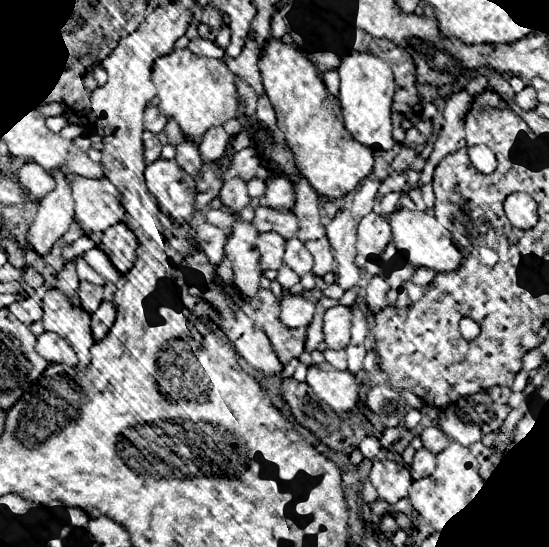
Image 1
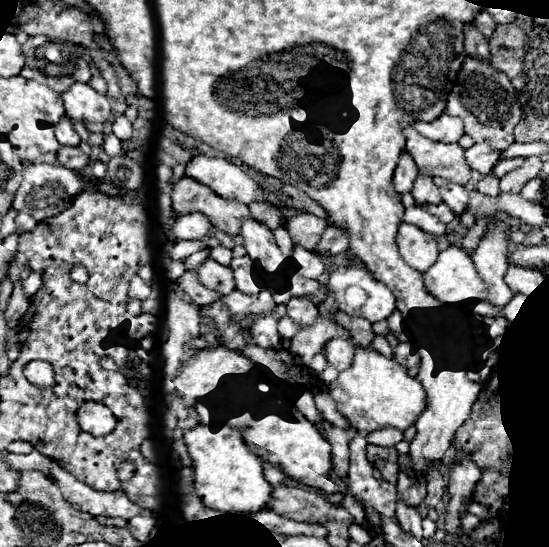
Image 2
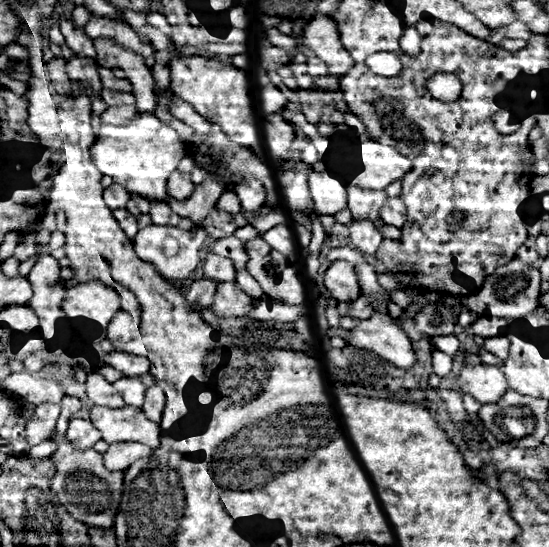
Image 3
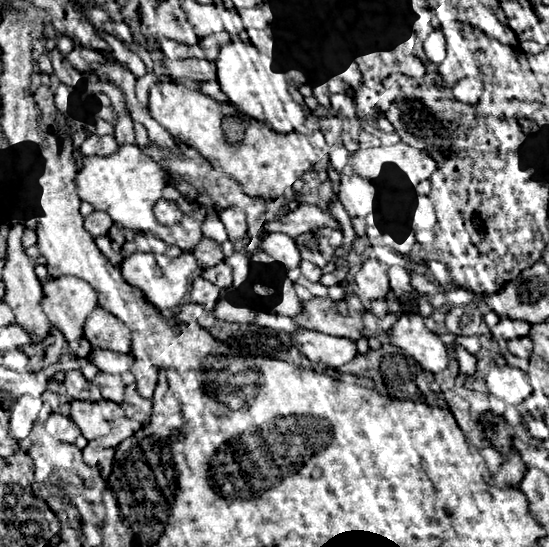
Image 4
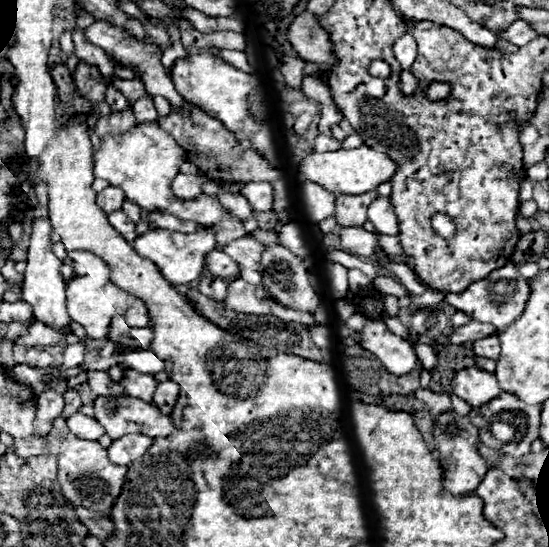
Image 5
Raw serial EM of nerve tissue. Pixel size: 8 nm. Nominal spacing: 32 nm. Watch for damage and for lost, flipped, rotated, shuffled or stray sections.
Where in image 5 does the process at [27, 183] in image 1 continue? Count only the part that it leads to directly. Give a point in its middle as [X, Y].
[4, 312]

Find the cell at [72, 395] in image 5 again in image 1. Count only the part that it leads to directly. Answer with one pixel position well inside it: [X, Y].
[32, 279]

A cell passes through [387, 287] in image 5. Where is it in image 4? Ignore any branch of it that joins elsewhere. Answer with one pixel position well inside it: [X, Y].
[421, 284]

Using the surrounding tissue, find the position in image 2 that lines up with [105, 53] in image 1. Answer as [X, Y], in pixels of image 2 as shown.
[477, 398]

